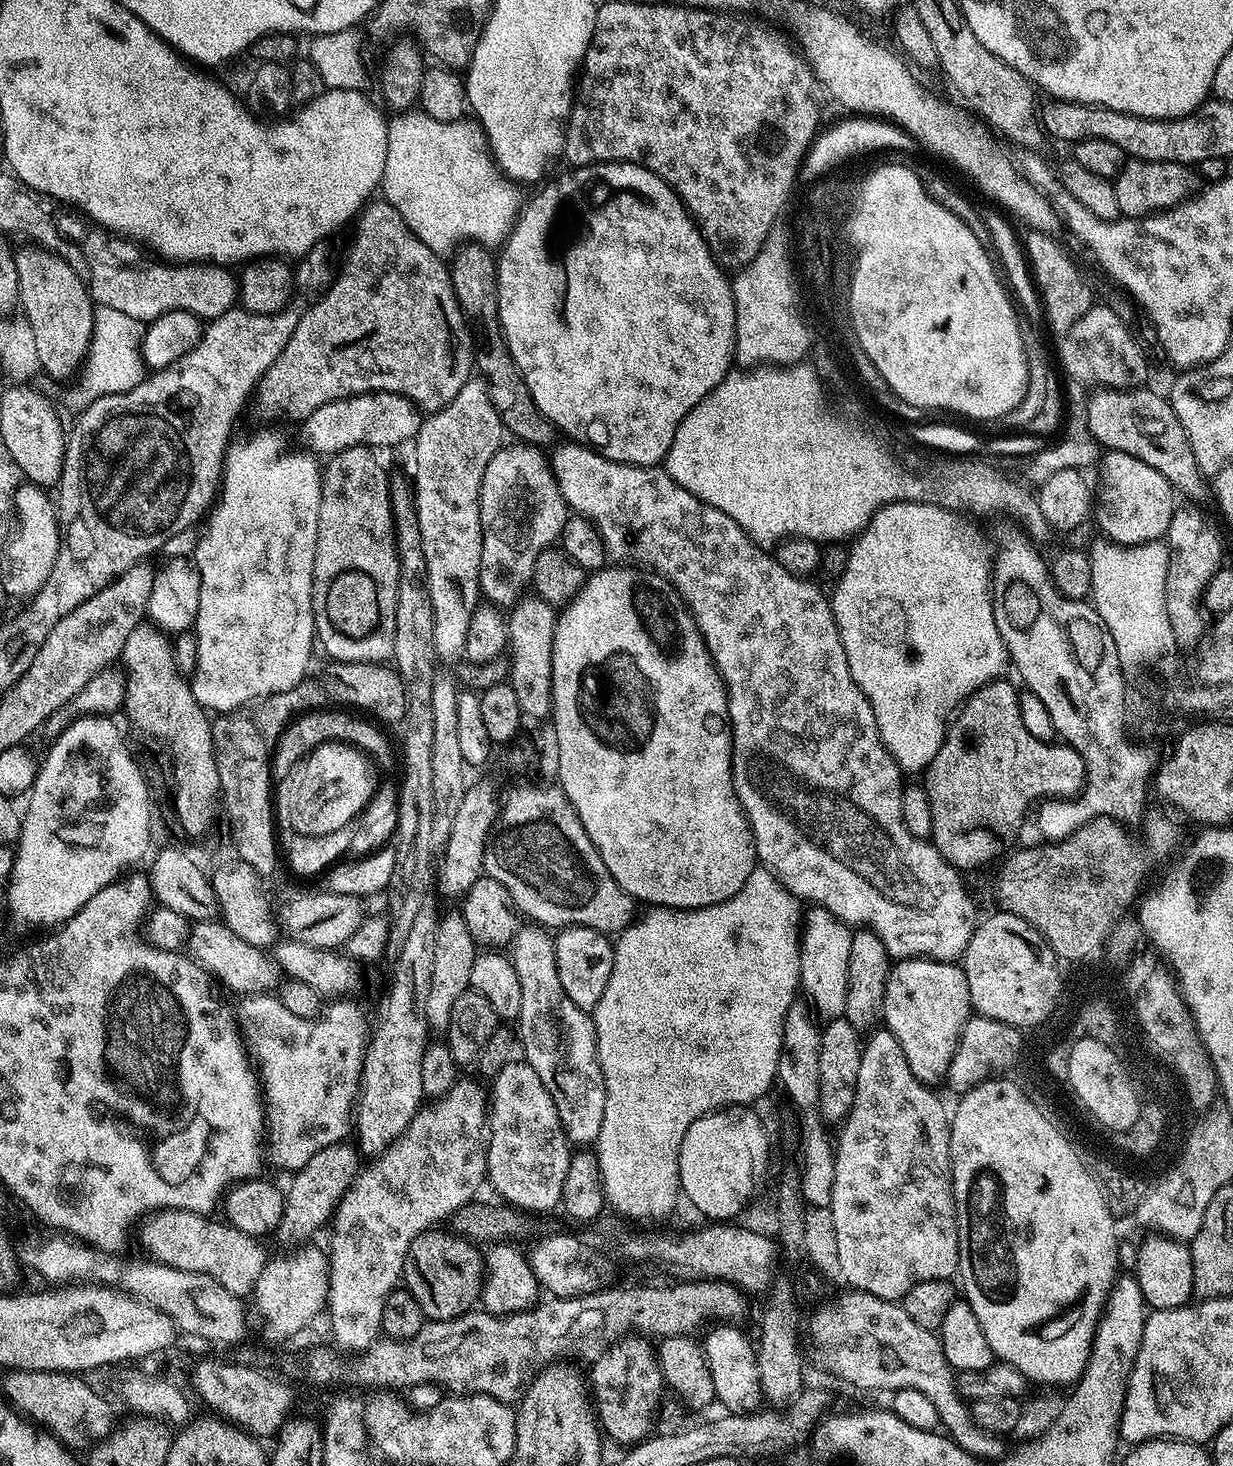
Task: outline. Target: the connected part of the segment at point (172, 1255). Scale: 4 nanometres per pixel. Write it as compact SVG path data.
M187 1208L153 1211L139 1221L140 1244L148 1251L145 1253L159 1264L206 1274L226 1286L226 1290L235 1296L247 1297L253 1291L256 1279L262 1274L266 1263L264 1248L260 1245L263 1243L223 1219L207 1220L204 1216L207 1215L189 1212Z

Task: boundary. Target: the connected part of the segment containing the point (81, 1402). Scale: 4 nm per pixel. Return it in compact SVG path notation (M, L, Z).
M8 1370L3 1375L4 1396L17 1408L13 1409L33 1425L52 1433L65 1448L88 1450L112 1435L112 1408L84 1381L87 1379L70 1372Z

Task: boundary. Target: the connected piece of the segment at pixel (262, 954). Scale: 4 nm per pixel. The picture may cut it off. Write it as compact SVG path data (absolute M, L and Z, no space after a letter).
M219 919L195 921L186 939L186 952L208 973L209 977L217 981L220 979L232 992L264 994L277 987L278 968L265 949L250 946L250 942L242 942L242 938L235 936Z

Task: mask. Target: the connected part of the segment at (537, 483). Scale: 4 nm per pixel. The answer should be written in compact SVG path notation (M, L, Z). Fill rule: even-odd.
M519 442L513 448L501 446L490 460L482 477L480 513L482 514L482 562L480 563L480 595L487 603L508 610L525 599L532 588L532 571L538 556L559 541L570 509L558 490L549 457L541 449Z

